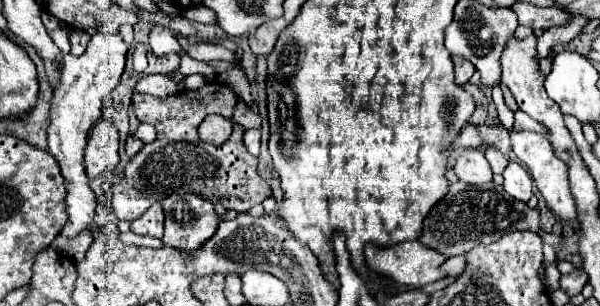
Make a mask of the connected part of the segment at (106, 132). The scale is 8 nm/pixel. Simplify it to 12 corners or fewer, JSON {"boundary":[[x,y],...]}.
{"boundary":[[103,118],[91,128],[85,148],[89,178],[113,178],[119,136]]}

